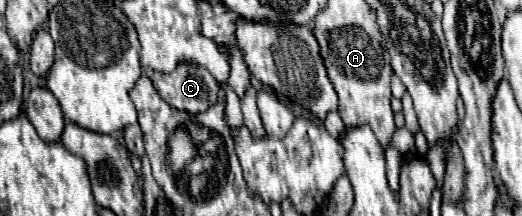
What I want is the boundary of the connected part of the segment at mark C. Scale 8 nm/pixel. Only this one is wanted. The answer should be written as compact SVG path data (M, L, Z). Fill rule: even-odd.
M183 62L169 74L153 72L151 82L159 96L173 108L199 114L217 104L219 82L197 64Z

